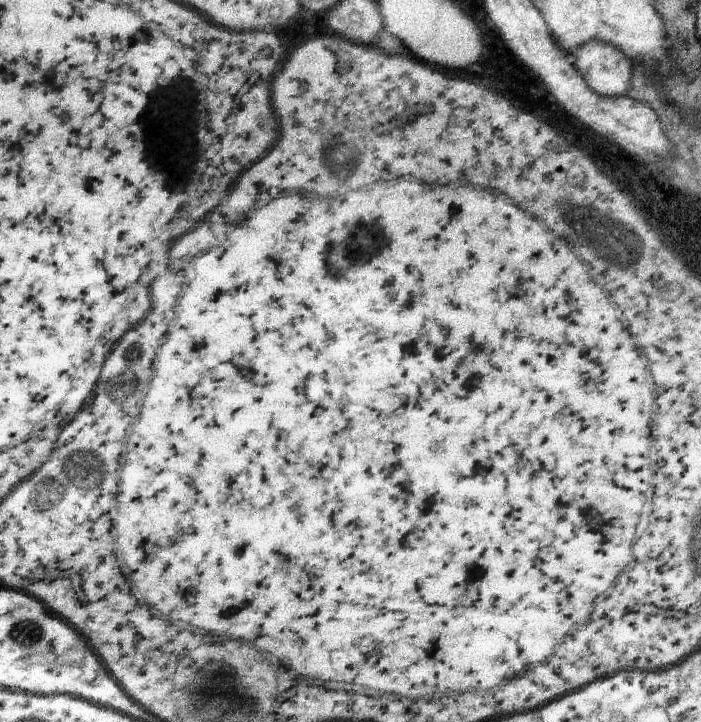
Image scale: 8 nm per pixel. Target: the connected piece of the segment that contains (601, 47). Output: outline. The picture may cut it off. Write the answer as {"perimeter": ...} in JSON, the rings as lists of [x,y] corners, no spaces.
{"perimeter":[[[598,39],[579,44],[571,53],[582,80],[600,96],[625,96],[634,71],[633,63],[624,58],[614,45]]]}

